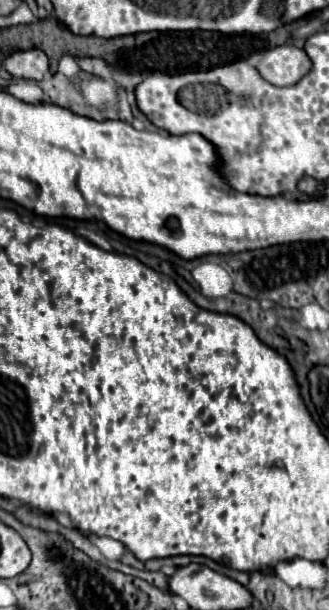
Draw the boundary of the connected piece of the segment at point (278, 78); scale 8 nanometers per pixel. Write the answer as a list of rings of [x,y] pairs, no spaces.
[[[276,46],[264,52],[258,72],[274,86],[292,86],[312,70],[312,60],[302,48]]]

